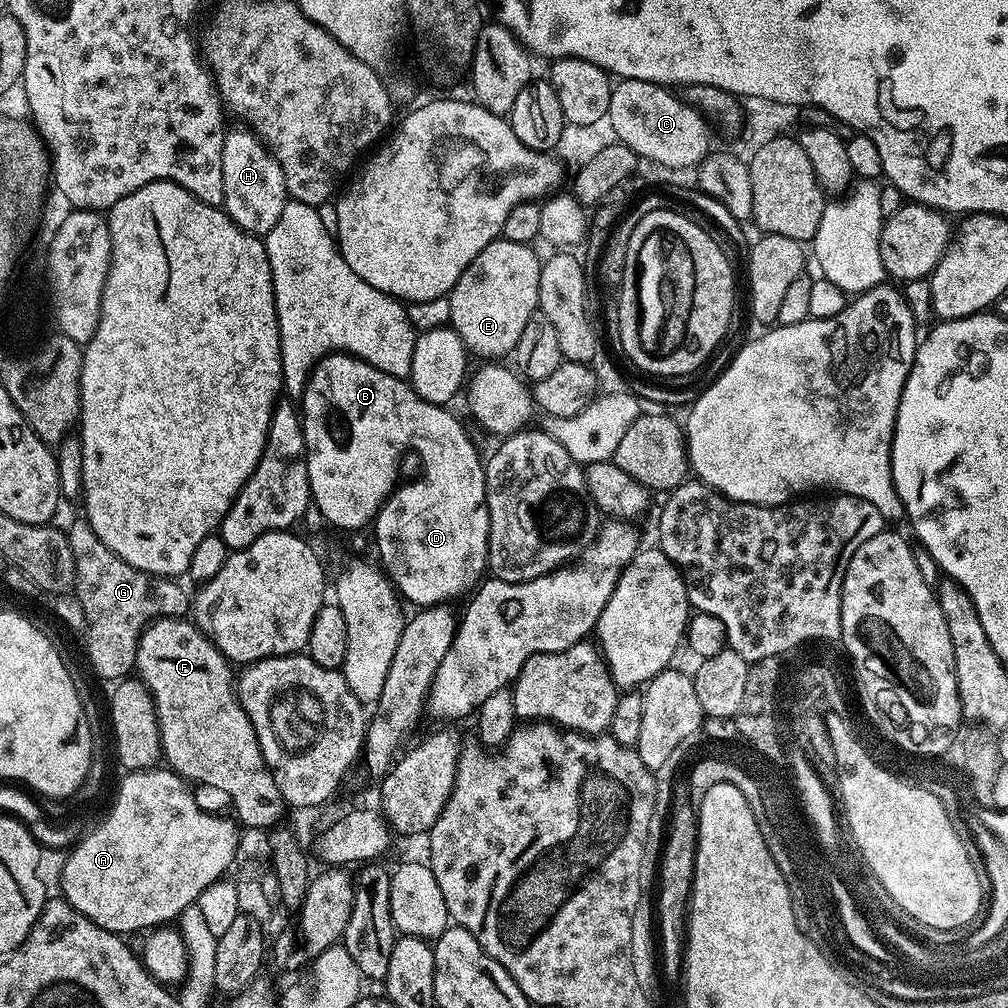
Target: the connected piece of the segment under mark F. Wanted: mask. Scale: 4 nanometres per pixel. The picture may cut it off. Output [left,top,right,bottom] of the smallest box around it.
[135,616,280,829]

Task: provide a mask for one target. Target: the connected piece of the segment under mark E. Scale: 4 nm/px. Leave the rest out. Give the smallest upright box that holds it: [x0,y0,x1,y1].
[448,238,540,358]

